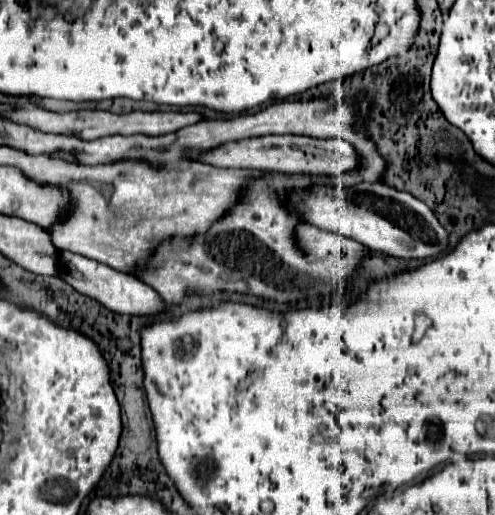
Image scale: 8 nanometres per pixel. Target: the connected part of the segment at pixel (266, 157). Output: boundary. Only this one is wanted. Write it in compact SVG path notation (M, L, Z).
M263 136L225 144L201 156L203 162L219 168L243 170L281 170L289 174L329 174L339 176L359 166L359 156L351 144L343 140L317 140L309 136Z

